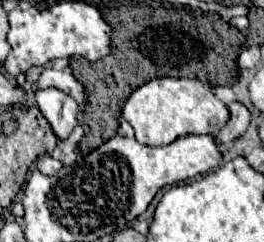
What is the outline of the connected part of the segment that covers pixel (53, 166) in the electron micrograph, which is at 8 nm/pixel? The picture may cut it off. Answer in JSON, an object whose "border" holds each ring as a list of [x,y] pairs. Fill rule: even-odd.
{"border":[[[45,154],[45,156],[41,156],[41,158],[39,158],[37,166],[39,166],[39,170],[41,170],[43,174],[55,174],[55,172],[59,172],[59,170],[61,170],[61,166],[63,166],[63,164],[61,164],[59,160],[51,158],[49,154]]]}

